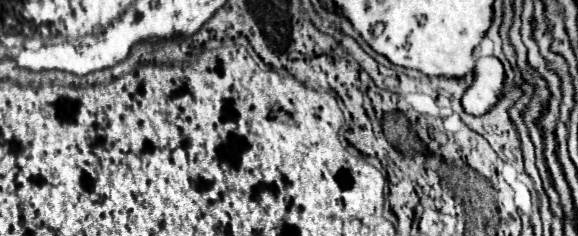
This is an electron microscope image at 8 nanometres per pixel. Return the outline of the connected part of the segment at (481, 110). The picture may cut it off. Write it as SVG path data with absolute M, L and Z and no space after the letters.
M480 56L472 66L474 82L462 96L462 108L466 114L486 114L502 92L504 68L502 62L494 56Z

